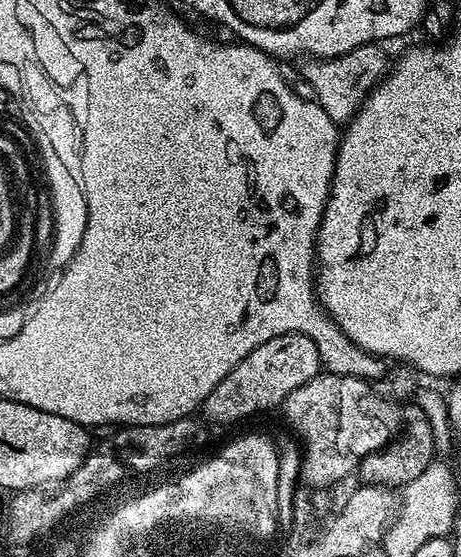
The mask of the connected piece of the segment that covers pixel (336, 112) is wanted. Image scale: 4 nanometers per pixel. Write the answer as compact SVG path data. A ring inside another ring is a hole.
M379 44L363 45L346 55L327 59L308 59L303 63L304 77L312 88L311 96L317 105L337 123L347 123L360 109L360 102L384 80L390 69L390 61L384 58Z

